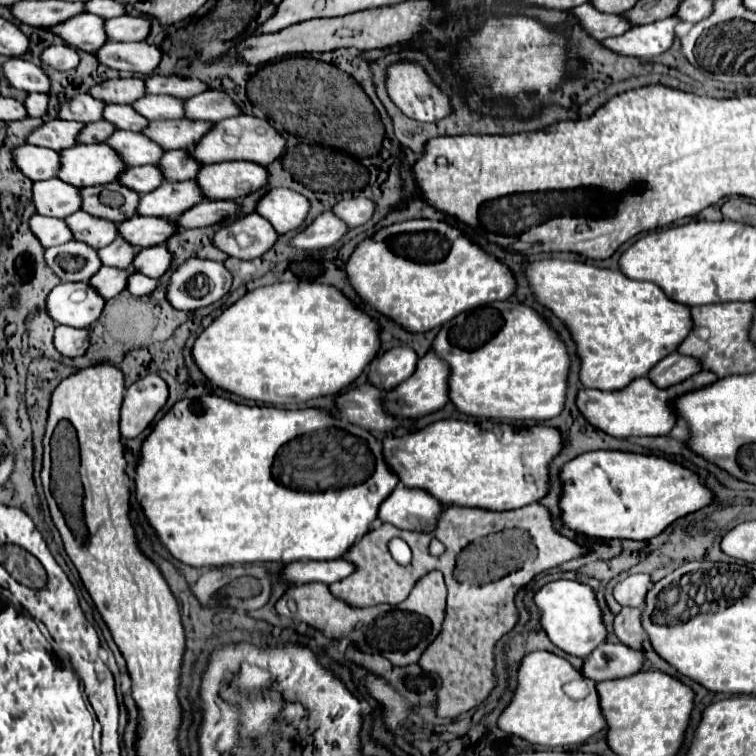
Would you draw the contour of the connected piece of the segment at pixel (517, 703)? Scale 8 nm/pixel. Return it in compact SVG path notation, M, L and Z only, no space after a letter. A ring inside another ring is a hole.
M534 651L526 655L518 671L518 689L514 693L514 699L498 719L500 729L510 735L518 735L518 738L526 739L534 745L546 747L578 745L604 731L608 723L600 707L596 683L592 685L592 693L586 699L574 701L562 689L574 679L582 679L582 673L568 659L548 651Z

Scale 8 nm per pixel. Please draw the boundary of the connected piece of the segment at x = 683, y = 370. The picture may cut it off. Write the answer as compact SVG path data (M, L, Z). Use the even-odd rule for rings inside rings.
M672 353L664 361L660 361L660 365L656 365L656 369L652 369L652 373L648 377L652 381L656 381L656 385L660 385L660 387L670 387L670 385L678 385L678 383L694 377L700 371L704 371L704 367L700 365L700 361L696 357Z

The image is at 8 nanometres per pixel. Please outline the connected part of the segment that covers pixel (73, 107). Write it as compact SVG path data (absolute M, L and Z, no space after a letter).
M76 95L68 103L62 105L58 117L60 119L72 119L72 121L82 121L82 123L94 123L102 119L106 103L100 99L94 99L92 95Z

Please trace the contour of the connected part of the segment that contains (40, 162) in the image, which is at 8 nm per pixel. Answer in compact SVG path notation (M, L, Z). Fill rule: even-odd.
M30 143L22 145L20 149L16 149L14 159L20 165L22 173L26 177L30 177L32 181L52 179L52 177L58 175L60 167L62 167L58 151L36 147L36 145L30 145Z

